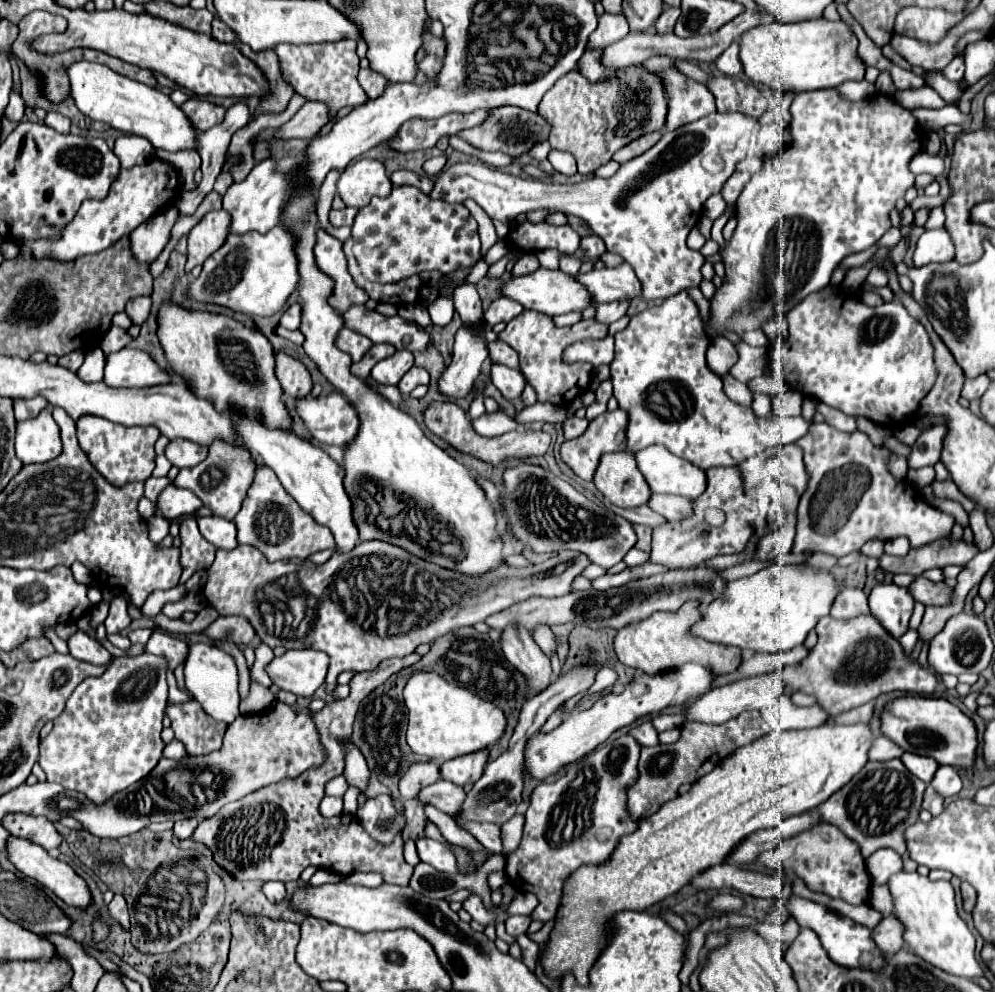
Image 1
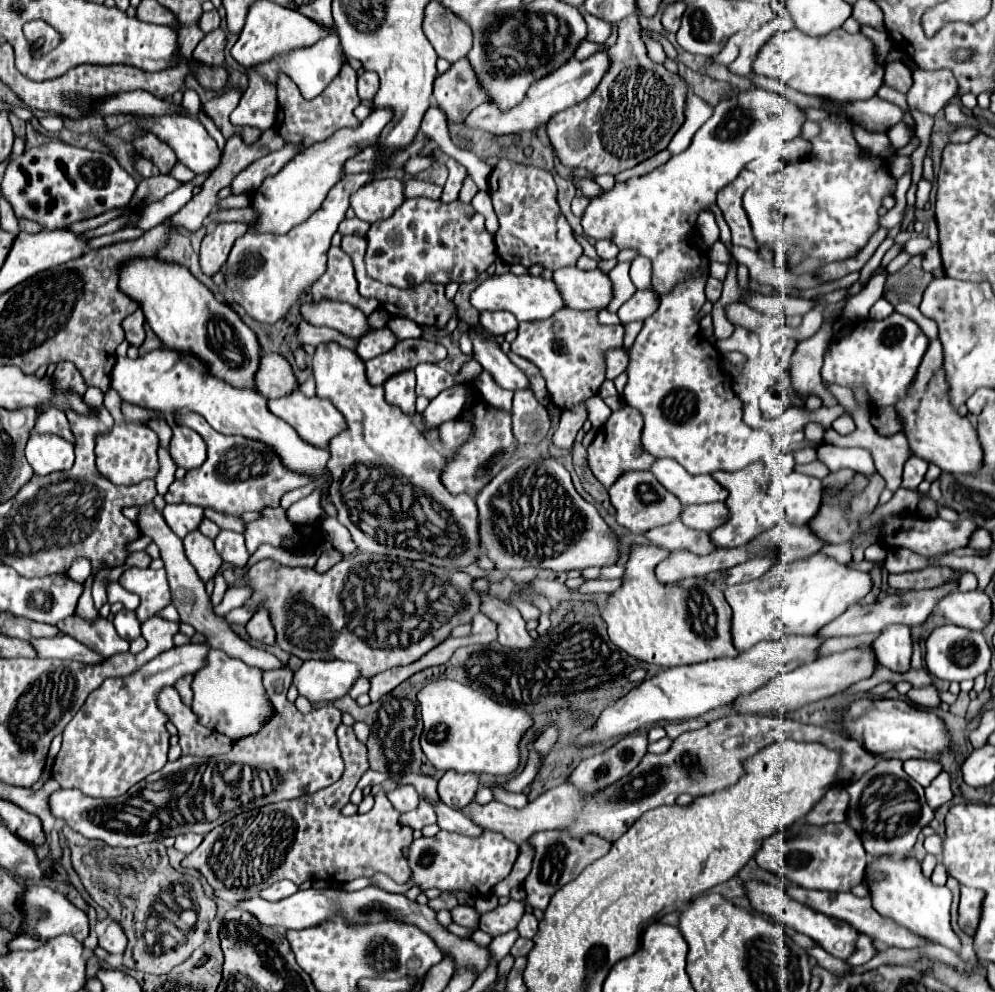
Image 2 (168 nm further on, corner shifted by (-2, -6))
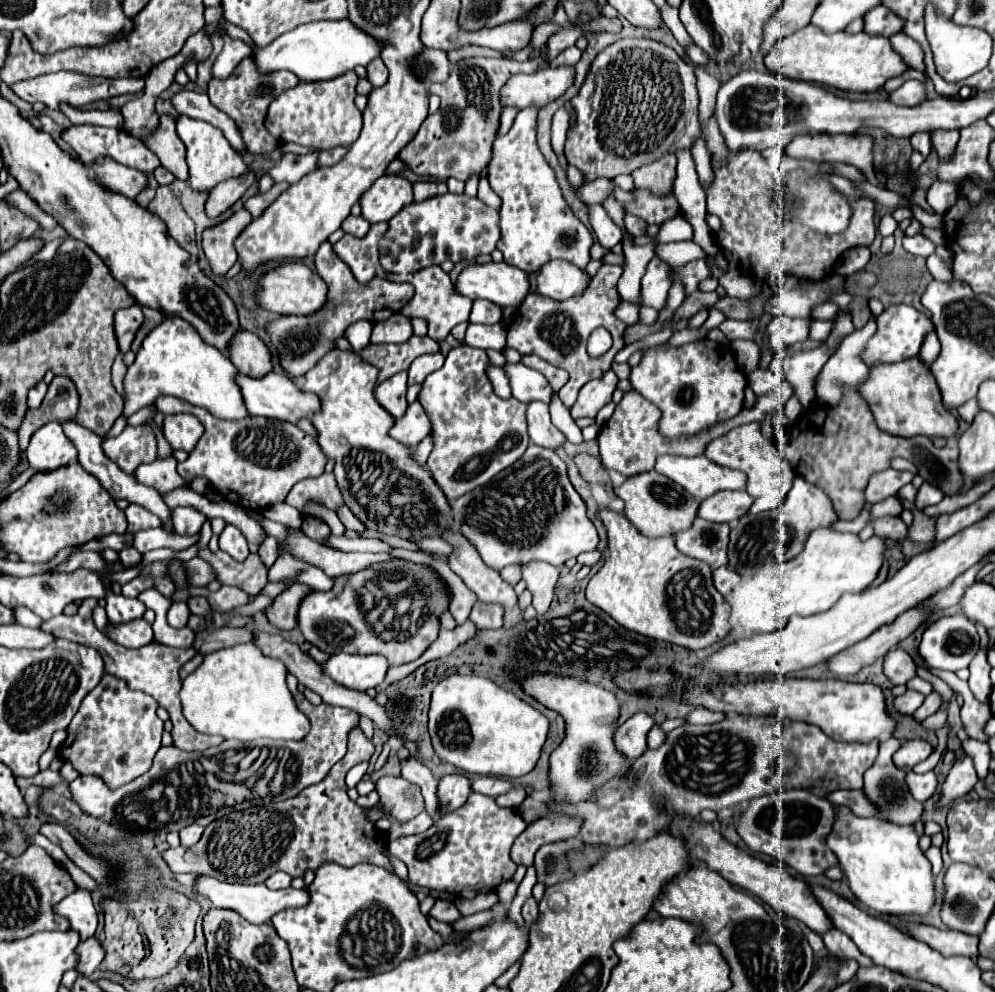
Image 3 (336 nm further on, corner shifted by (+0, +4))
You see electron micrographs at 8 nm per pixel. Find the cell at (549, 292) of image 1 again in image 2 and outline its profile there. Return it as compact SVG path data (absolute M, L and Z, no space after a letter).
M505 273L501 277L493 275L487 281L483 281L471 293L471 305L479 311L497 311L497 309L511 311L519 321L541 321L541 319L549 319L549 315L561 311L565 307L565 301L561 299L561 293L557 291L557 285L551 279Z

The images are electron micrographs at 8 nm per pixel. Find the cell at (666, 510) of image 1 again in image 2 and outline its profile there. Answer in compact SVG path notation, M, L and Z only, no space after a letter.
M709 503L709 505L687 505L679 515L681 523L699 531L713 531L727 519L725 503Z

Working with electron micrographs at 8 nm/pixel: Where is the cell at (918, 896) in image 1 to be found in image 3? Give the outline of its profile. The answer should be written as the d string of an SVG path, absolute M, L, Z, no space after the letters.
M835 805L833 831L827 845L835 853L839 867L857 895L869 909L881 913L917 913L925 915L933 907L933 875L931 865L919 849L919 835L911 825L891 825L879 817L857 817L851 809Z

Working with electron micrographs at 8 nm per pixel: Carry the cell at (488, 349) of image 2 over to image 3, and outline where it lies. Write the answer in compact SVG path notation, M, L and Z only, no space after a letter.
M507 363L505 371L511 379L511 389L515 399L519 399L521 403L531 403L531 401L543 401L545 405L551 403L553 389L541 373L525 367L523 363L517 365Z

